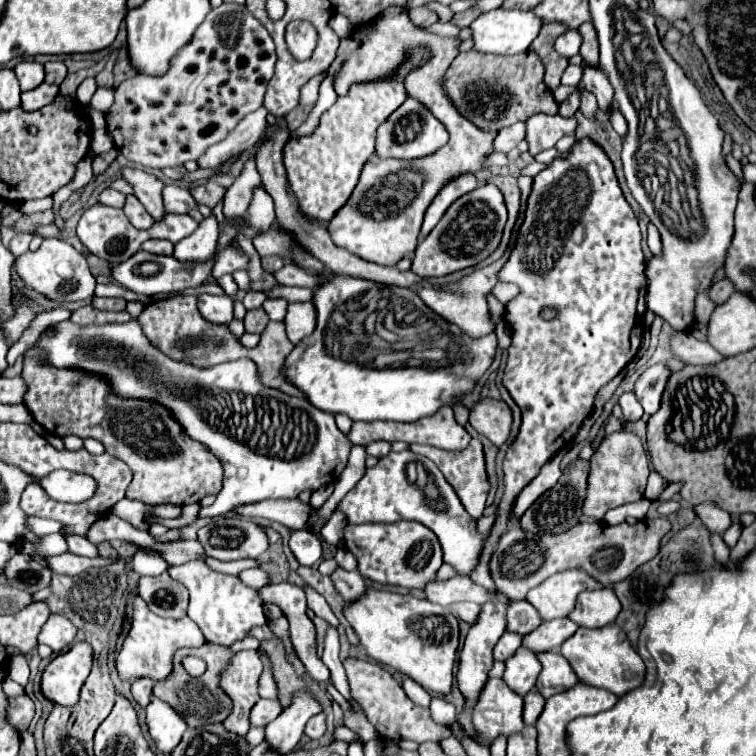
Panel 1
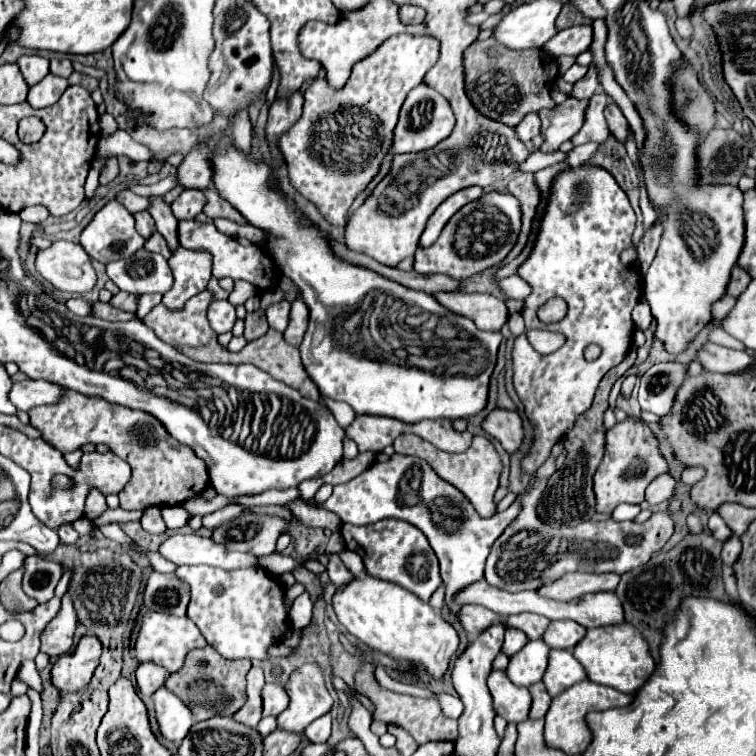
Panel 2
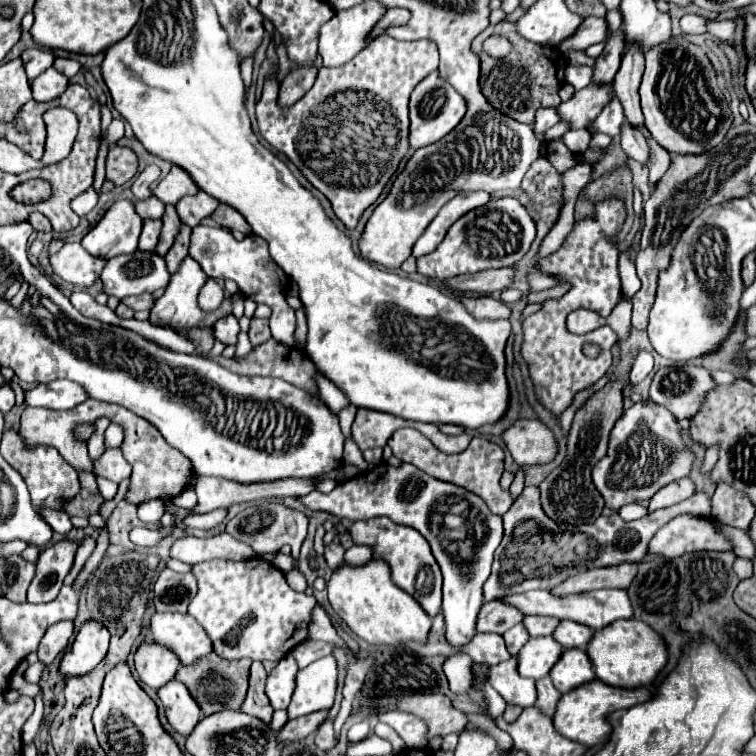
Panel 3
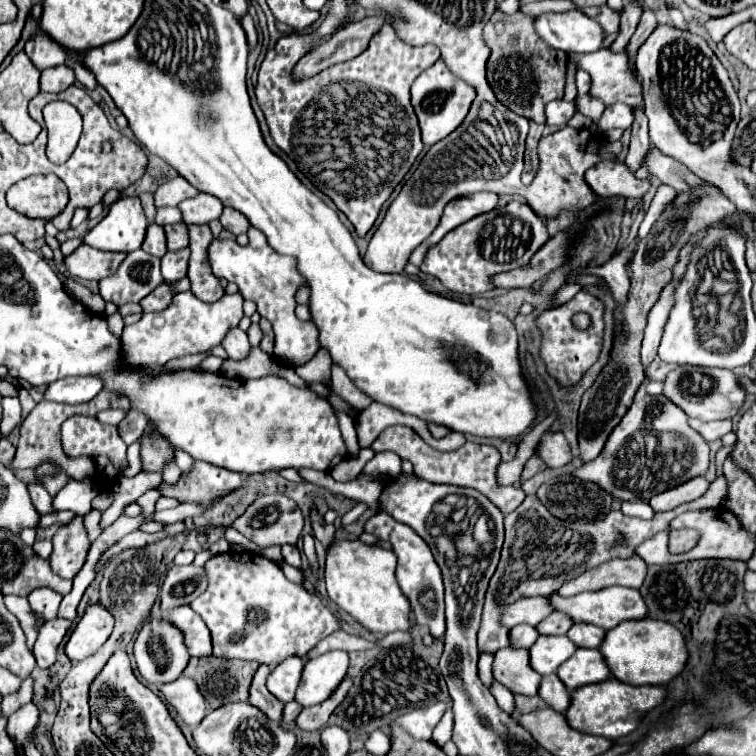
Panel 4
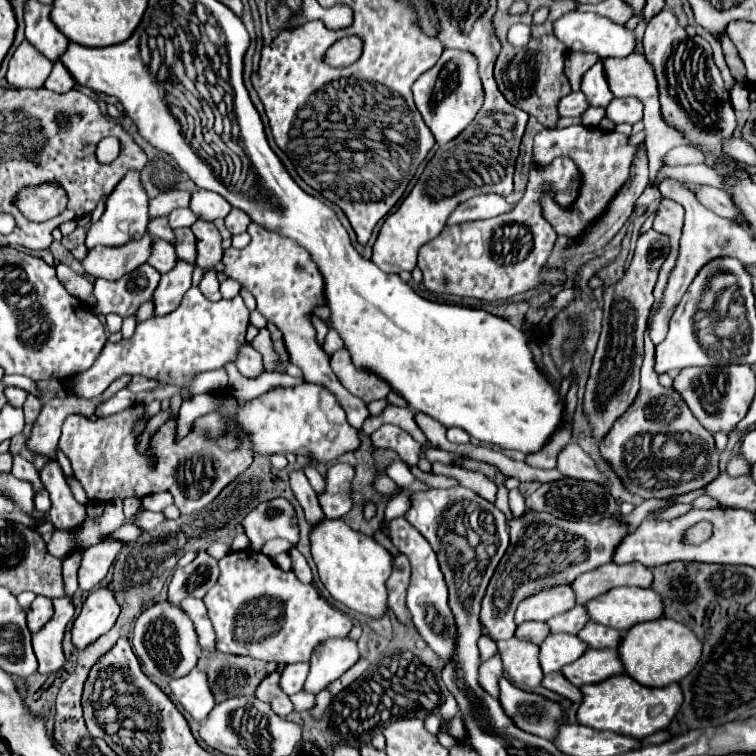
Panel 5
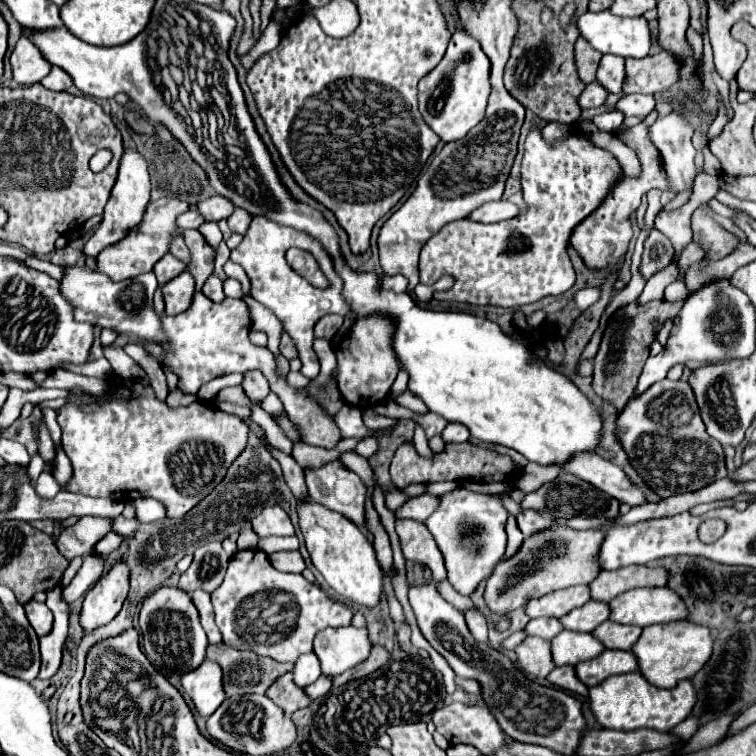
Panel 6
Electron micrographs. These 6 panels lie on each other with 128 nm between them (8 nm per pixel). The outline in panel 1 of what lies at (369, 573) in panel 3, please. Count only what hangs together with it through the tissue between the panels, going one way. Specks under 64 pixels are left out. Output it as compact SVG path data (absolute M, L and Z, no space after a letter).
M366 590L356 604L346 606L344 614L368 658L412 678L428 692L440 696L450 694L458 648L458 620L446 608L412 594L402 596L396 592Z

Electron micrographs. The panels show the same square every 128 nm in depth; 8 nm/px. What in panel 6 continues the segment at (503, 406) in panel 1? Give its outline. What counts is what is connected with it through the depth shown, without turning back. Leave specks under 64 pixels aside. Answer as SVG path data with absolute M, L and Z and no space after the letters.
M576 452L562 466L562 472L590 482L592 486L610 494L618 502L626 502L628 506L638 506L646 502L642 490L636 484L632 484L618 466L594 452Z

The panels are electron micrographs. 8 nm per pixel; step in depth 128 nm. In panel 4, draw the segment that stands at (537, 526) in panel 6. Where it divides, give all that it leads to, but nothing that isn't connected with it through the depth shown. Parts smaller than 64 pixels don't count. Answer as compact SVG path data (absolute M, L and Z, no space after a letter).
M392 426L388 430L384 430L378 440L372 444L374 452L384 452L390 450L394 454L398 454L404 460L410 460L414 466L414 474L428 480L428 482L436 482L436 484L454 484L454 486L466 486L466 488L474 488L478 492L482 492L492 504L496 504L502 514L510 514L512 510L516 510L522 500L524 500L524 492L516 486L500 486L496 482L496 470L500 464L500 452L498 448L490 446L490 444L476 444L476 442L466 442L462 448L454 450L454 452L438 452L434 448L430 448L412 428L406 426Z

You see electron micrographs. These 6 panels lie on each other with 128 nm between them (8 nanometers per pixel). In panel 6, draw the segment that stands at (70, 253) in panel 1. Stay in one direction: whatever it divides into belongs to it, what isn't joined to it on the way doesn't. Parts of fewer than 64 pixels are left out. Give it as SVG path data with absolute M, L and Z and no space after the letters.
M164 196L164 198L158 198L158 200L150 202L148 208L146 208L142 224L136 228L136 236L126 236L124 240L104 248L96 256L98 272L110 276L114 282L120 282L120 280L134 278L138 274L150 272L154 268L156 260L160 260L168 252L168 240L174 234L178 234L178 228L174 224L176 216L186 212L186 210L188 210L188 202L184 202L184 200L176 198L176 196Z

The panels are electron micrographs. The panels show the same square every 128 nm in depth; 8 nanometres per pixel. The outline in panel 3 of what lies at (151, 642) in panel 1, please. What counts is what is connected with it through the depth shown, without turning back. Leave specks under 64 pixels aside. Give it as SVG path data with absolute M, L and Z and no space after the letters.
M156 612L150 620L150 640L172 650L180 658L182 666L188 666L212 652L210 638L190 614Z

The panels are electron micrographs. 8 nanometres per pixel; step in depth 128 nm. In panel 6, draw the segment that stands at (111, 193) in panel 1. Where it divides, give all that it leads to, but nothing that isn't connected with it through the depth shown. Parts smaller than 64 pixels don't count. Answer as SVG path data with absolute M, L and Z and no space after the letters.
M188 210L188 212L184 212L184 214L180 214L176 218L176 224L178 224L180 230L184 230L184 228L198 228L202 222L204 222L204 218L196 210Z

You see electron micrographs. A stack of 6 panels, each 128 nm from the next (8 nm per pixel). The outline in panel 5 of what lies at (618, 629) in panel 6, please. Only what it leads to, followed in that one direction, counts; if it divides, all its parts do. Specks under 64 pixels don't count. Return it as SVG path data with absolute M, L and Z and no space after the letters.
M588 622L580 632L578 636L590 646L590 648L616 648L620 638L622 638L622 632L616 632L608 626L602 626L602 624L596 624L596 622Z

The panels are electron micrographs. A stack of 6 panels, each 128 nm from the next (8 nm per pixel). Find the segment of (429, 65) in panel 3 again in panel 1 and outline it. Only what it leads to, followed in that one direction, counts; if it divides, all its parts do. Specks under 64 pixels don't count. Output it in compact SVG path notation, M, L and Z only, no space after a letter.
M416 50L412 54L412 62L404 66L396 80L382 80L380 84L356 84L356 88L350 88L346 96L338 96L336 104L322 114L314 134L294 138L284 146L288 182L300 202L302 212L328 222L334 212L346 204L360 176L360 168L368 156L374 154L376 128L406 100L404 86L400 84L402 74L418 66L426 56L426 50Z

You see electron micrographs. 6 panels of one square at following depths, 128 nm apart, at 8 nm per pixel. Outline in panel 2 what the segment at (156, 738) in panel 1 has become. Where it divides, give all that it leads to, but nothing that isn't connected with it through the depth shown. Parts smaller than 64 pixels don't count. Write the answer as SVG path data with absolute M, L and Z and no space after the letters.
M158 688L158 692L152 696L156 720L160 726L160 732L170 742L182 742L194 724L192 712L182 704L180 698L172 696L166 688Z

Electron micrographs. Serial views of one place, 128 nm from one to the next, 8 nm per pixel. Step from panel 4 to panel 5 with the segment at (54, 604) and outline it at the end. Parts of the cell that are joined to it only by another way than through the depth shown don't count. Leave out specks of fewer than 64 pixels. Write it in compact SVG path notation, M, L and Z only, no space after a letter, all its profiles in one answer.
M36 596L30 610L28 610L28 628L32 632L38 632L50 618L52 618L54 606L52 606L52 598L46 596Z

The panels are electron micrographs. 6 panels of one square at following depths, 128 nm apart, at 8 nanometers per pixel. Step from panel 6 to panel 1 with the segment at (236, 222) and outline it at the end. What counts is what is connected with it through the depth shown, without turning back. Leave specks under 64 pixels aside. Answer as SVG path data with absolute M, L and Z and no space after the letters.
M208 182L208 184L202 184L202 186L190 188L190 194L194 196L194 200L200 202L200 204L206 204L208 208L214 208L224 198L224 192L226 192L226 188L222 188L216 182Z

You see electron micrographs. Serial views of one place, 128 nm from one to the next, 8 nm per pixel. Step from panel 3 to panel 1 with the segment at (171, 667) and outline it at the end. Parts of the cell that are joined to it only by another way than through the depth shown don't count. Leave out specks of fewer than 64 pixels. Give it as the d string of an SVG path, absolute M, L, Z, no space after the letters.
M134 680L132 684L132 698L138 706L148 706L150 698L152 698L152 686L154 686L154 680Z

